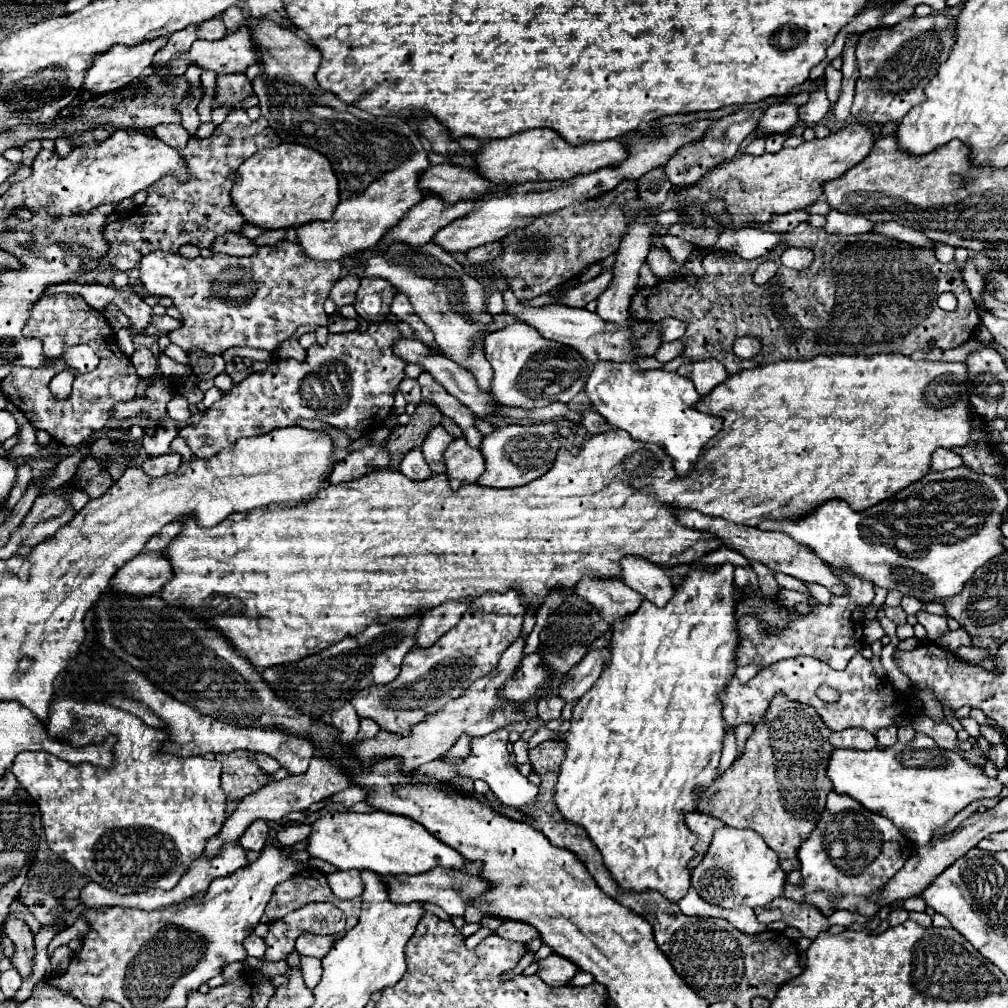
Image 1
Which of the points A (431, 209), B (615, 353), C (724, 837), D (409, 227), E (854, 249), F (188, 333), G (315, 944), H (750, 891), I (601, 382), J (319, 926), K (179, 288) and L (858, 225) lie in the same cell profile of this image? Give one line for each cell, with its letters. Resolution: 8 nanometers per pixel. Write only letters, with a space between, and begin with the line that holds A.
A D
B
C H
E
F K
G
I
J
L

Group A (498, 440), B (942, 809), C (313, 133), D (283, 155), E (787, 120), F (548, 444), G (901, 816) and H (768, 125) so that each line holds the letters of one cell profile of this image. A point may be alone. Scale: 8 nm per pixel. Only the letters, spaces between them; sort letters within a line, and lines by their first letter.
A F
B G
C
D
E H

